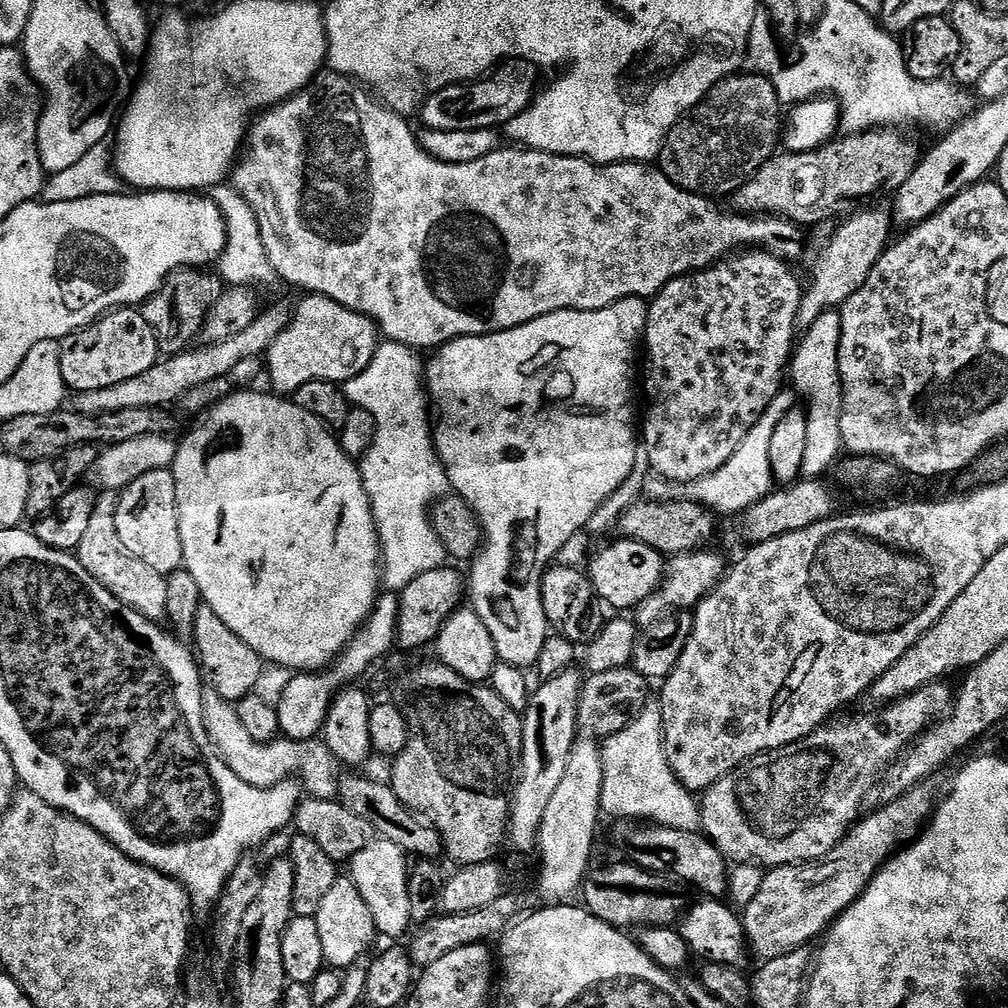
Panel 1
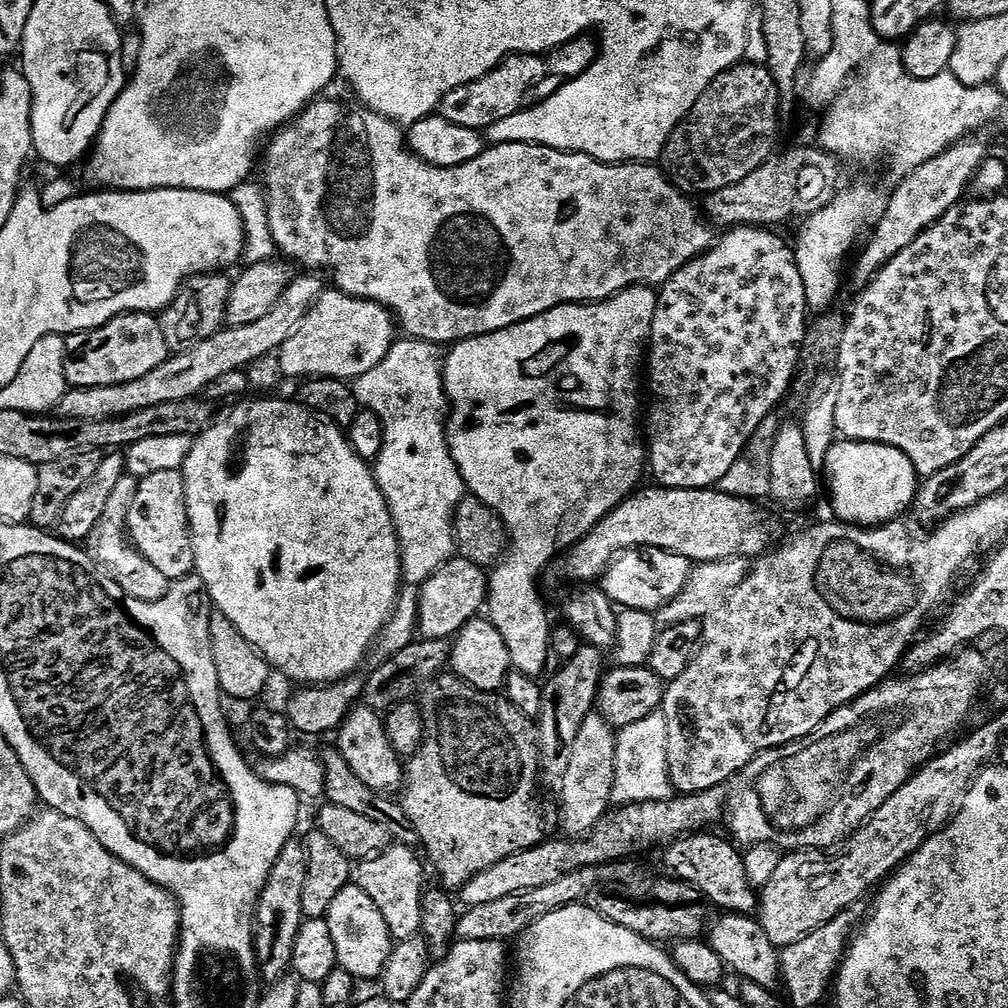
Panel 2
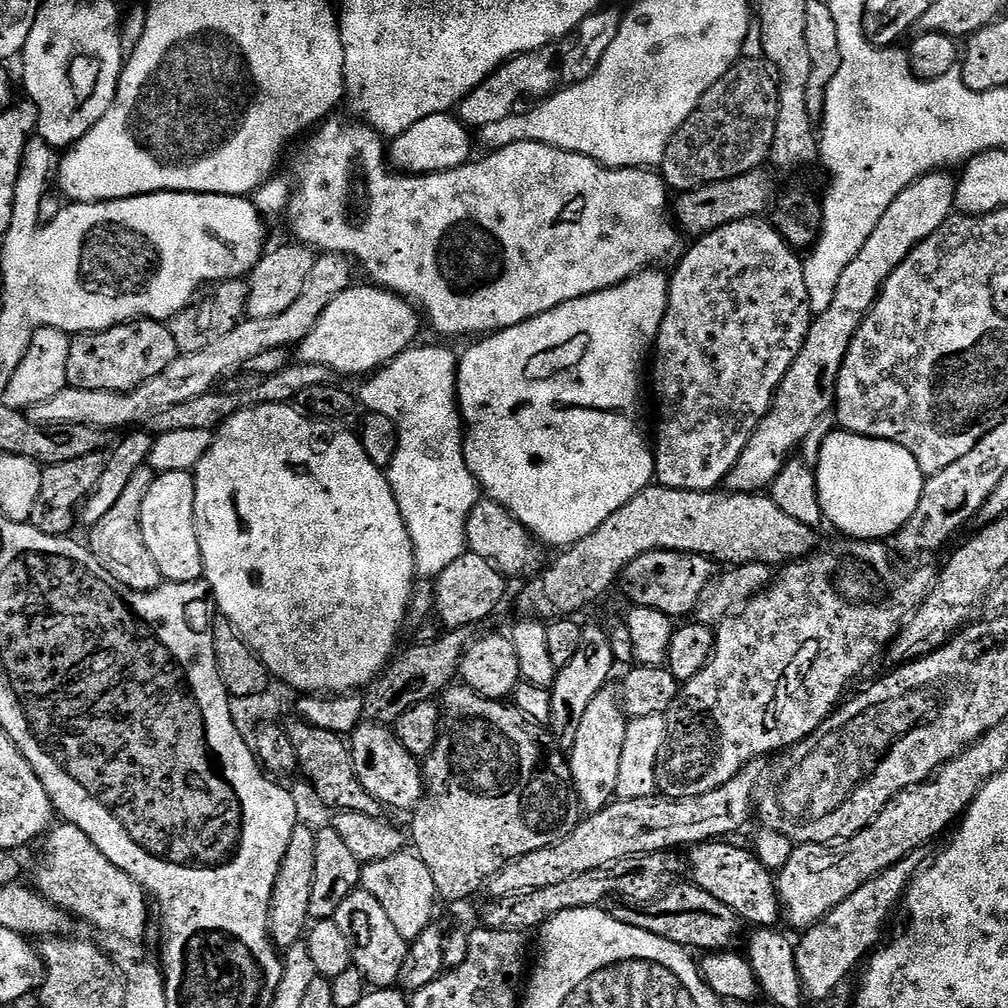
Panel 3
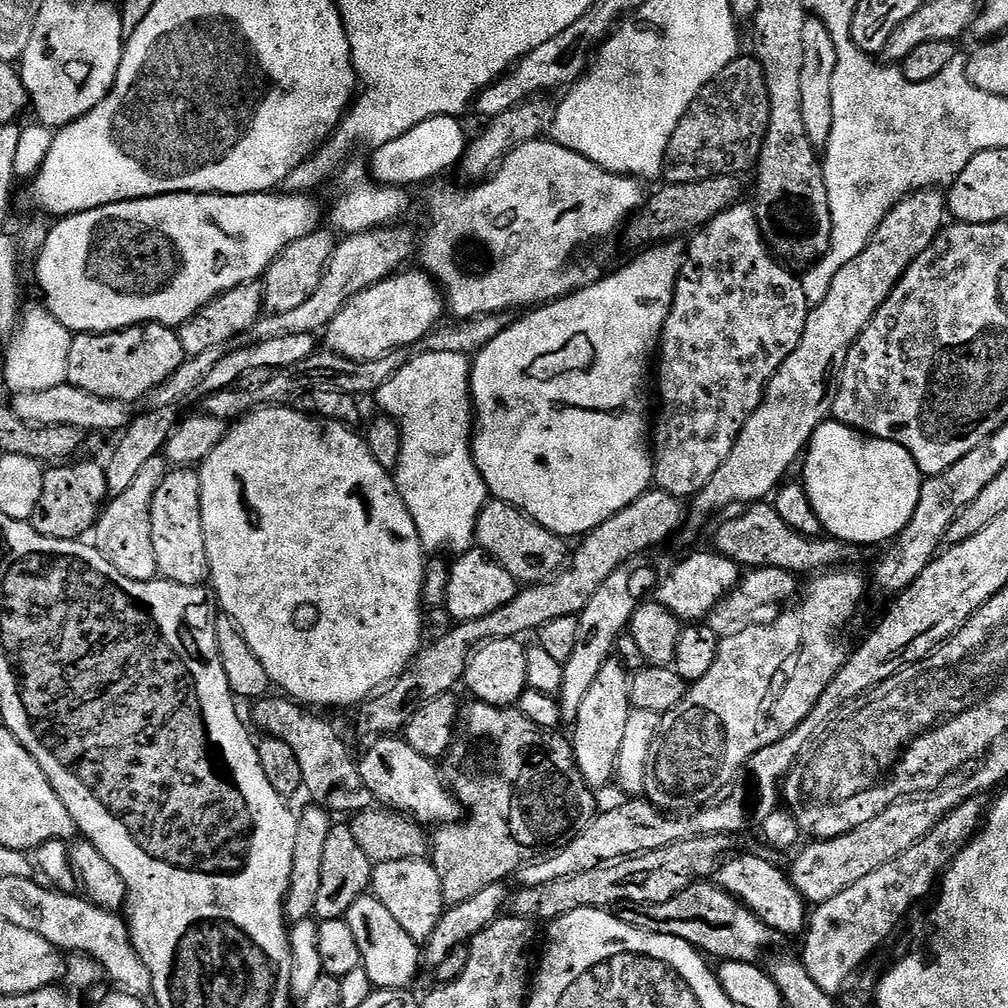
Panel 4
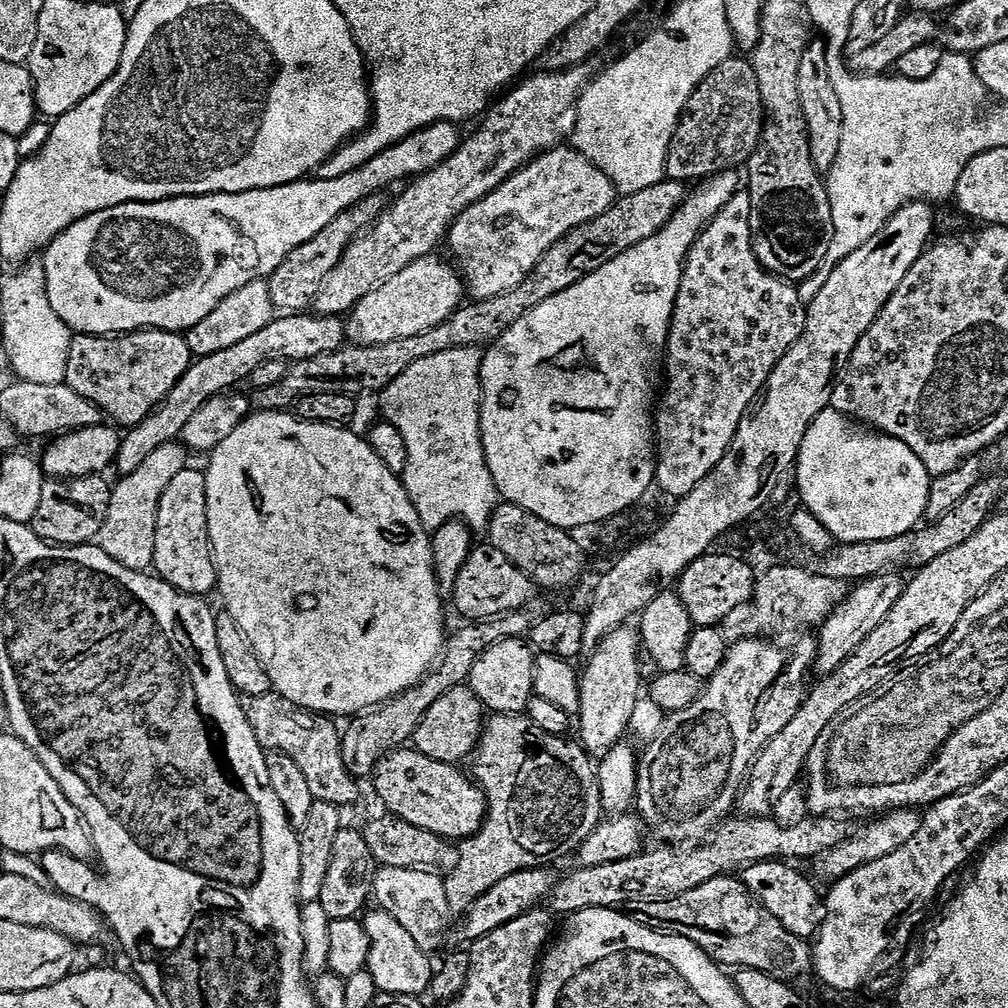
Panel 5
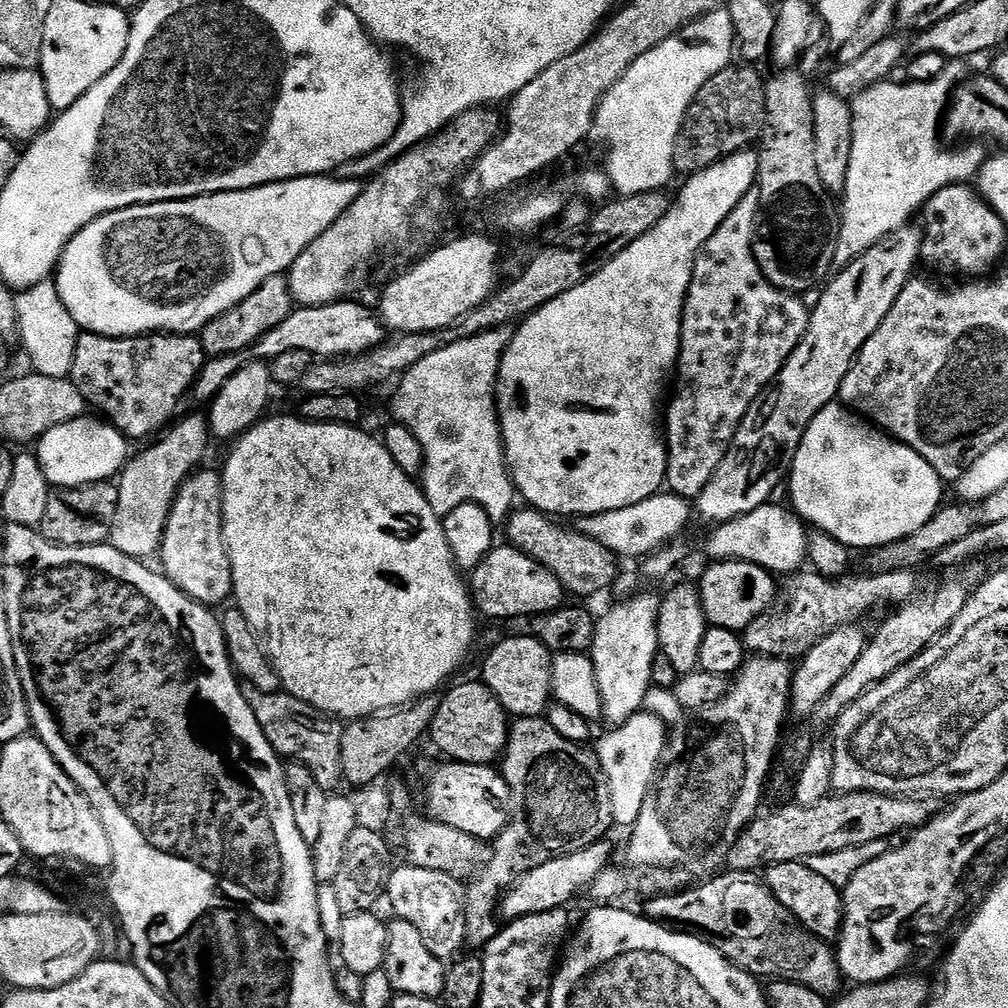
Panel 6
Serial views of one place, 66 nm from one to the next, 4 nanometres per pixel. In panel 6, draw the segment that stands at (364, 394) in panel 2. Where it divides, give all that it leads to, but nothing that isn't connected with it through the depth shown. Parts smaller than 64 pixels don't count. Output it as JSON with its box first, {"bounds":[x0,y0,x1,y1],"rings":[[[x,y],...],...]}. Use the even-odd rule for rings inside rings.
{"bounds":[392,326,518,526],"rings":[[[505,326],[495,328],[489,332],[483,332],[474,338],[453,340],[452,343],[434,350],[434,354],[422,358],[422,362],[418,362],[409,372],[405,372],[403,376],[399,377],[398,383],[395,385],[397,388],[396,393],[392,396],[392,412],[396,416],[393,417],[399,423],[407,426],[410,434],[414,434],[414,438],[418,438],[418,443],[422,446],[422,454],[424,455],[424,470],[422,473],[424,496],[441,518],[446,514],[450,514],[450,510],[455,510],[456,507],[463,504],[477,504],[492,519],[493,525],[500,526],[507,521],[510,513],[513,511],[514,505],[512,503],[517,503],[518,493],[515,484],[512,483],[512,476],[508,472],[508,462],[504,459],[504,440],[500,436],[500,416],[496,413],[496,379],[498,378],[498,370],[502,362],[502,354],[508,348],[509,342],[512,341],[512,334],[513,329]]]}

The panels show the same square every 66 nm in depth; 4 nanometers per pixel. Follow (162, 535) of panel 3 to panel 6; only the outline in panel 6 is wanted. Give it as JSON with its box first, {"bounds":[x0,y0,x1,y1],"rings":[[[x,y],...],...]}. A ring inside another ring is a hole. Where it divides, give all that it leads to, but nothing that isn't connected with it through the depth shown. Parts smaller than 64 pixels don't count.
{"bounds":[158,470,232,606],"rings":[[[200,470],[180,485],[158,553],[158,560],[164,563],[163,575],[172,586],[205,606],[217,606],[232,596],[230,558],[224,545],[224,523],[220,521],[221,479],[219,471]]]}

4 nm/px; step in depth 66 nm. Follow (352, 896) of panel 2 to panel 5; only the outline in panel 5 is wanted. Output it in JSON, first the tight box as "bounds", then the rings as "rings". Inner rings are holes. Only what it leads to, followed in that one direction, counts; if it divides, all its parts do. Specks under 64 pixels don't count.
{"bounds":[362,910,434,997],"rings":[[[383,910],[375,911],[369,911],[362,920],[370,938],[367,972],[374,978],[381,993],[389,996],[423,997],[424,991],[431,989],[434,984],[433,957],[422,951],[414,938],[410,938],[410,933],[398,922],[398,918]]]}

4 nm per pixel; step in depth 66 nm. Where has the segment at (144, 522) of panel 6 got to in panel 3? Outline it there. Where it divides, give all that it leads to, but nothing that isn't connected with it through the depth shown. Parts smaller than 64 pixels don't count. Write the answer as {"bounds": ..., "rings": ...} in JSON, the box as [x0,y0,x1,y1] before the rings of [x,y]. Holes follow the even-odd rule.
{"bounds":[86,466,162,592],"rings":[[[147,466],[139,468],[134,478],[126,482],[126,488],[119,495],[118,502],[107,512],[106,518],[102,518],[102,522],[98,522],[90,529],[89,536],[92,537],[86,540],[87,547],[98,558],[100,565],[110,570],[110,574],[114,574],[118,582],[130,586],[130,590],[135,592],[149,592],[160,587],[162,583],[158,566],[154,566],[154,557],[150,555],[150,550],[146,550],[146,542],[142,542],[140,529],[142,498],[146,490],[150,490],[153,475],[151,468]]]}

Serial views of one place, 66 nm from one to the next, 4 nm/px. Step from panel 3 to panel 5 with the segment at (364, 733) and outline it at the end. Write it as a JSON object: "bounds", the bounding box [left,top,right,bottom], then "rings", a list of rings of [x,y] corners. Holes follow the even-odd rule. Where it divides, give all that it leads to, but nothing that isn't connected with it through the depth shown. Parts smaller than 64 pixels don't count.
{"bounds":[374,750,488,842],"rings":[[[415,750],[392,752],[374,773],[376,792],[387,811],[398,820],[410,822],[449,842],[463,842],[476,835],[488,818],[488,798],[471,775],[460,773],[455,764],[426,758]]]}

